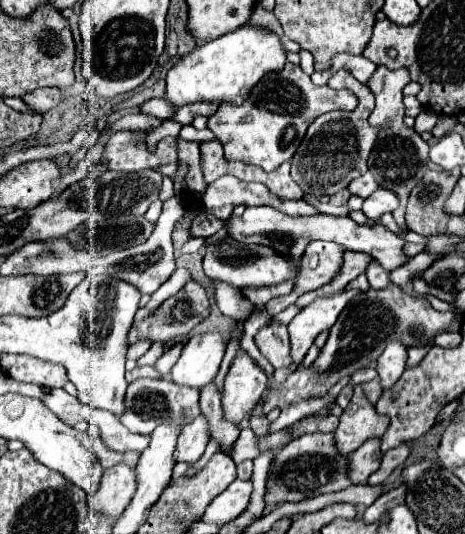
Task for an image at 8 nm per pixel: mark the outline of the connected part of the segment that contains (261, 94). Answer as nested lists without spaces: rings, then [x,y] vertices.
[[[286,62],[282,70],[264,74],[242,106],[220,106],[216,114],[208,118],[208,128],[222,142],[226,160],[240,160],[270,172],[294,156],[306,128],[316,116],[330,110],[352,110],[356,104],[358,100],[350,90],[316,86],[298,64]]]

